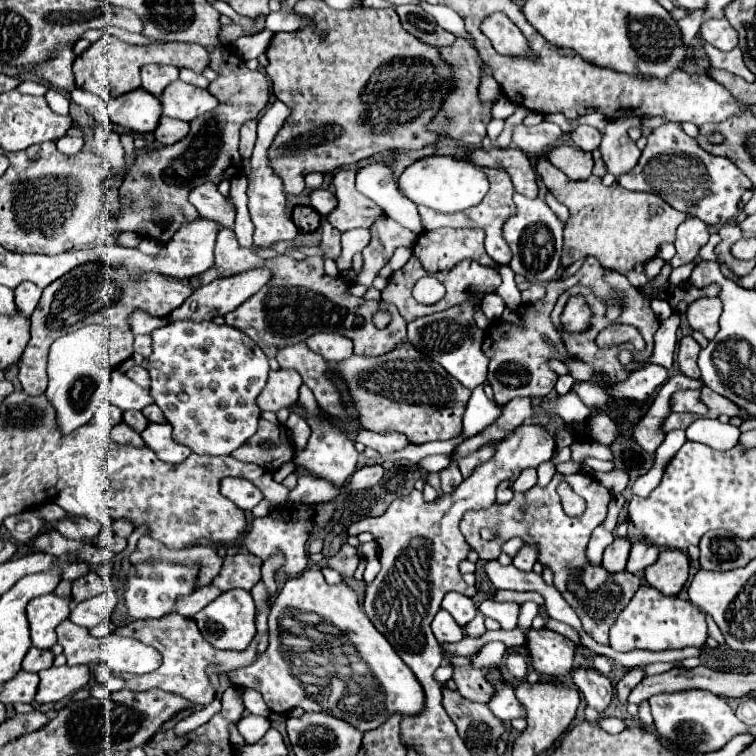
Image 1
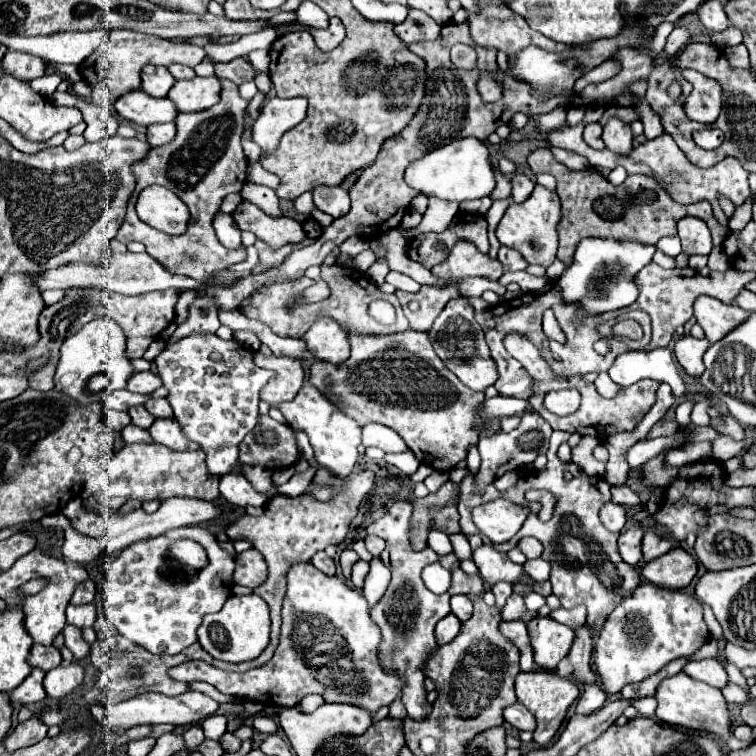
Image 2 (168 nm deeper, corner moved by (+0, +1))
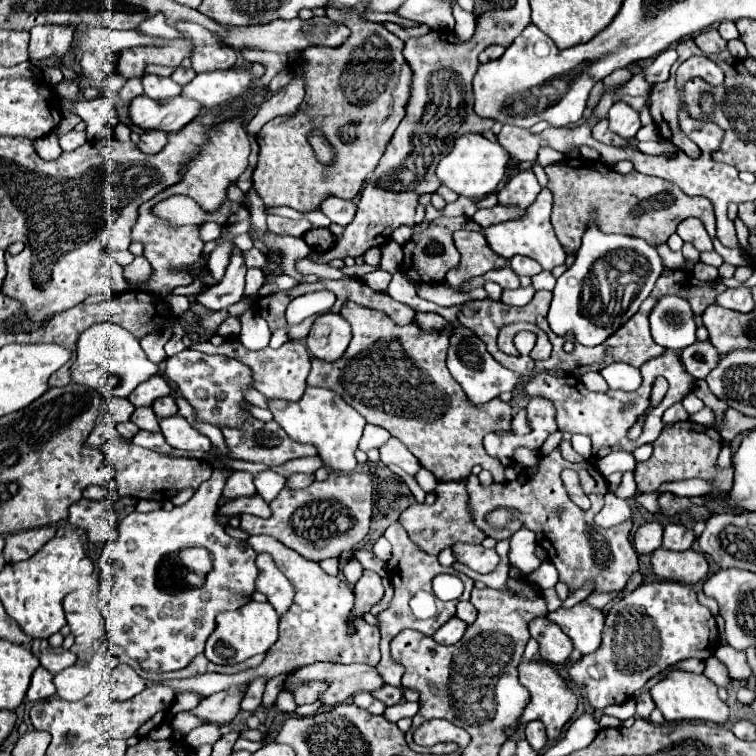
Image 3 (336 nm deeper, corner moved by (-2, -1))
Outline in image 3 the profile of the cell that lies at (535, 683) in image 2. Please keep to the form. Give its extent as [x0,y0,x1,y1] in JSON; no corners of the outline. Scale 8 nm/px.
[518,662,578,740]

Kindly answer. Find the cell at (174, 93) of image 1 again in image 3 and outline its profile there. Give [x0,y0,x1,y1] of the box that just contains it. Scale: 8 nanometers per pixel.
[182,68,258,108]

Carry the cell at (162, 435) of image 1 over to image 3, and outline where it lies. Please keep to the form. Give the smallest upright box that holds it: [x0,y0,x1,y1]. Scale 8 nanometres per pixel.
[160,414,212,452]

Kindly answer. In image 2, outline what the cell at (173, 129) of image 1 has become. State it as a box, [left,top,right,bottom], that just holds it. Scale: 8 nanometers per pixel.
[148,122,176,148]

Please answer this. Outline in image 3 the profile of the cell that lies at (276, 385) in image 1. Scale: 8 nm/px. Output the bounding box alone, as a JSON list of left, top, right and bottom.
[192,336,310,402]

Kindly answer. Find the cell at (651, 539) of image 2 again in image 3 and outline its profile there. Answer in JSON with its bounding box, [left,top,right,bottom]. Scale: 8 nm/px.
[662,524,696,550]

